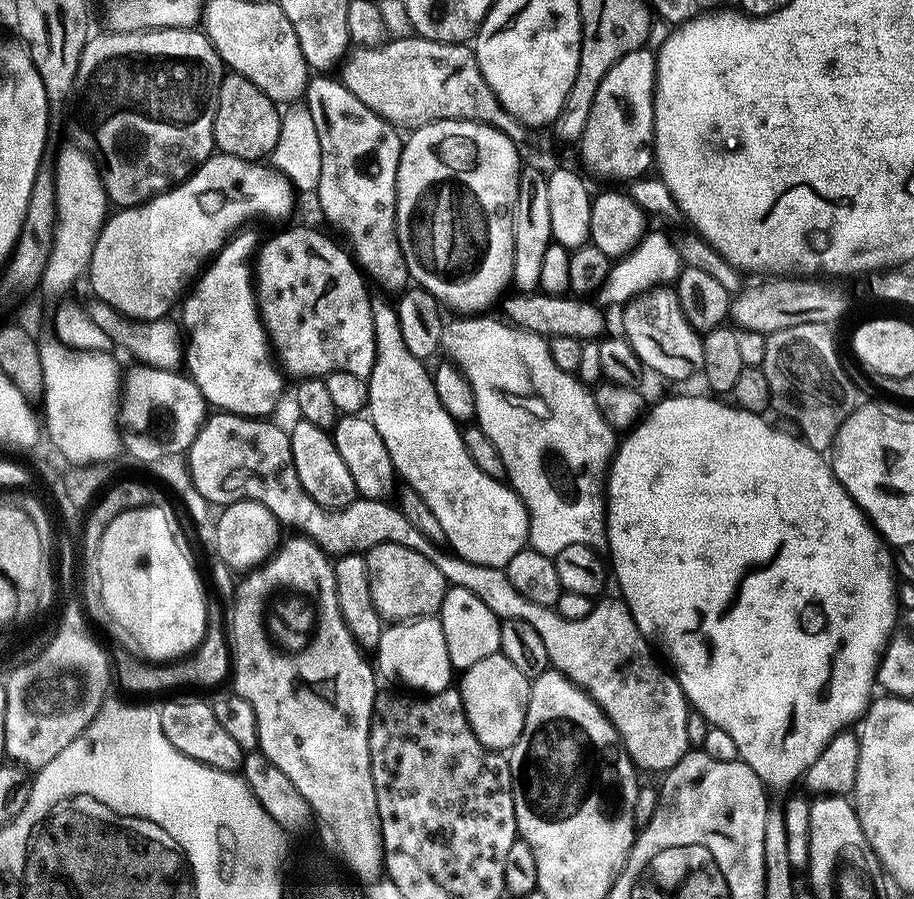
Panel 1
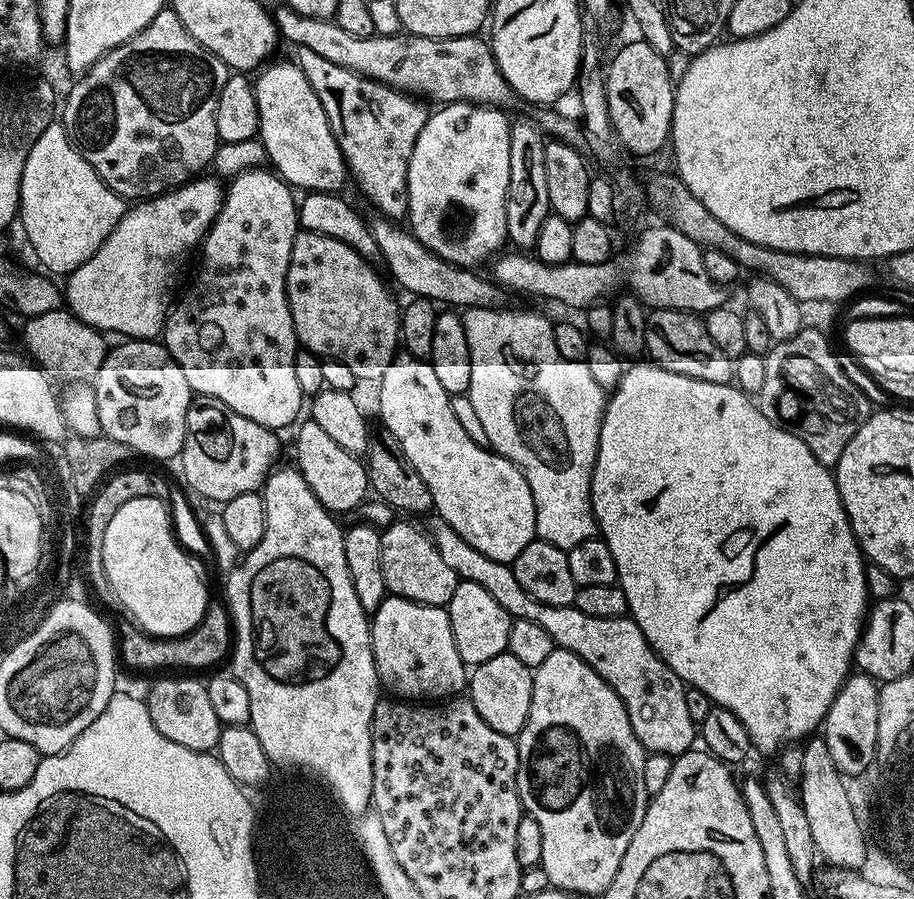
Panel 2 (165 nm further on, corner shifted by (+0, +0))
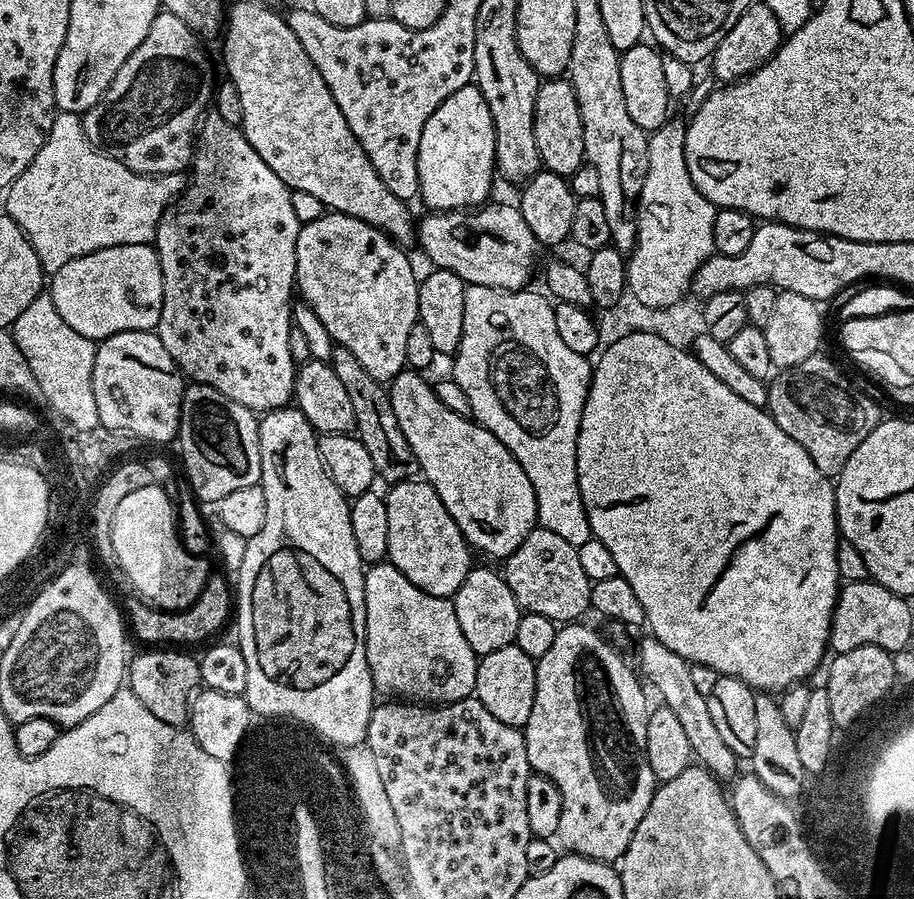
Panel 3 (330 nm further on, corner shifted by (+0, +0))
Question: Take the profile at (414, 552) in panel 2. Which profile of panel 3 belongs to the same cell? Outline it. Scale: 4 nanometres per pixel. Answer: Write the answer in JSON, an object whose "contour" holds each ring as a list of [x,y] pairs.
{"contour":[[[423,478],[391,485],[387,491],[384,496],[389,525],[387,563],[406,574],[426,594],[455,596],[458,586],[466,582],[466,574],[474,567],[473,549],[458,522],[450,518],[450,510],[442,506],[442,498]]]}

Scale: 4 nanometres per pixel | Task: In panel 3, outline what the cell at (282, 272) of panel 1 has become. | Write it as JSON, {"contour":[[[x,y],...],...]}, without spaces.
{"contour":[[[325,211],[314,222],[302,224],[296,243],[296,283],[303,303],[318,314],[322,326],[339,347],[350,350],[366,371],[374,374],[381,382],[391,382],[405,371],[406,342],[410,330],[420,319],[418,310],[418,290],[420,280],[408,261],[409,253],[395,244],[382,230],[370,226],[353,216],[341,212]]]}

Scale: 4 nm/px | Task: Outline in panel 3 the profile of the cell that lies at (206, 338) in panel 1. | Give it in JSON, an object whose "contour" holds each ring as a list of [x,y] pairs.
{"contour":[[[212,110],[203,117],[196,134],[188,185],[184,187],[181,196],[164,211],[156,227],[154,247],[162,266],[162,282],[164,283],[162,314],[154,329],[156,335],[160,337],[162,346],[166,346],[170,358],[174,358],[177,368],[189,381],[210,386],[214,390],[218,390],[218,394],[226,394],[226,398],[246,406],[257,414],[289,407],[293,403],[296,391],[298,365],[290,354],[290,330],[294,326],[292,322],[292,305],[294,303],[292,292],[294,296],[296,243],[301,224],[294,214],[294,206],[290,206],[292,193],[292,189],[284,185],[282,178],[278,178],[278,174],[274,174],[274,170],[270,170],[270,166],[266,166],[266,162],[262,162],[258,150],[254,150],[254,146],[250,146],[250,142],[244,136],[243,127],[230,122],[222,122],[222,114]]]}

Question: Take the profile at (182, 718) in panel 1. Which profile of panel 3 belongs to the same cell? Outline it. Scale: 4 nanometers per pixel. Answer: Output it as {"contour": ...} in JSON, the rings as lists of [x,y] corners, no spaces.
{"contour":[[[140,650],[136,657],[131,657],[126,668],[126,684],[132,689],[138,702],[154,714],[154,718],[162,718],[170,726],[183,729],[188,722],[188,708],[192,697],[201,687],[200,661],[195,655],[187,656],[184,650]]]}

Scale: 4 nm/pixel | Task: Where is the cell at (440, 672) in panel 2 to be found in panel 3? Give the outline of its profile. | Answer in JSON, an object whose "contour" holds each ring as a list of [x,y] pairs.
{"contour":[[[387,562],[373,564],[364,573],[364,597],[366,598],[366,658],[372,675],[372,686],[377,693],[385,692],[385,697],[399,698],[404,702],[423,702],[428,706],[452,704],[455,700],[469,699],[476,690],[476,666],[478,657],[474,650],[470,650],[470,642],[462,635],[462,626],[458,626],[458,614],[454,614],[454,606],[451,599],[426,594],[406,574],[402,574],[396,567]]]}

